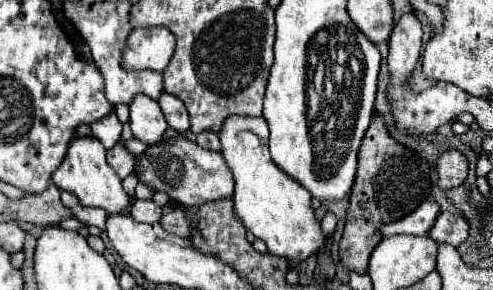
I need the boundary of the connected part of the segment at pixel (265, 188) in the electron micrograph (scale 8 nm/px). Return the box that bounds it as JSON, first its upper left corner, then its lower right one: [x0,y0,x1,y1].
[220,115,324,261]

